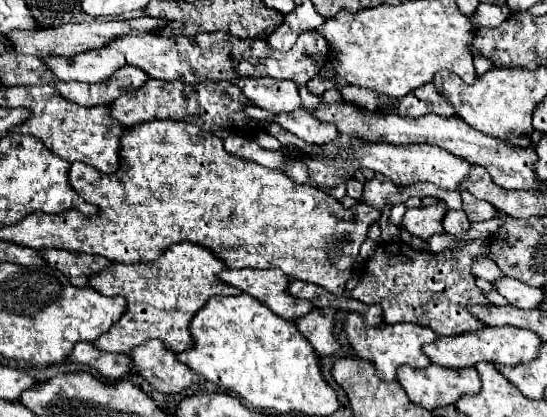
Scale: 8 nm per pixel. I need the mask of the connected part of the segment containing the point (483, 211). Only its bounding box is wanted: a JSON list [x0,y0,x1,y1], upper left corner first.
[462,190,498,222]

